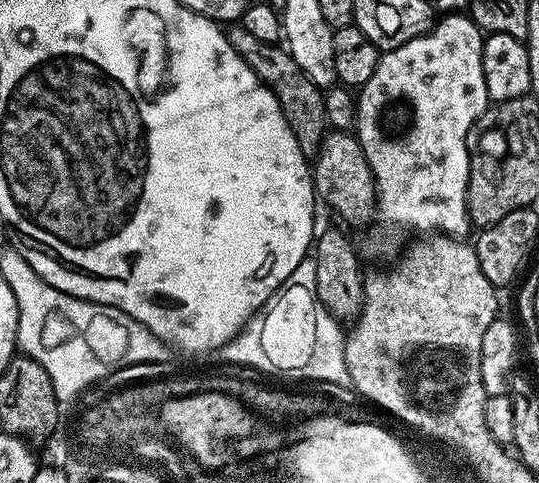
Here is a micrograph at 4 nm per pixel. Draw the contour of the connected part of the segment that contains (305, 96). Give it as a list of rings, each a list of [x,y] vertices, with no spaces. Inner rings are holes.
[[[232,24],[227,27],[228,43],[234,48],[246,64],[259,76],[274,92],[274,96],[280,101],[282,112],[286,116],[286,124],[290,124],[290,132],[294,132],[294,140],[298,140],[298,148],[304,153],[304,157],[312,160],[320,153],[320,146],[324,142],[324,135],[329,133],[328,117],[326,116],[326,104],[324,103],[324,90],[294,64],[292,55],[280,44],[265,44],[255,36],[250,36],[242,24]]]

